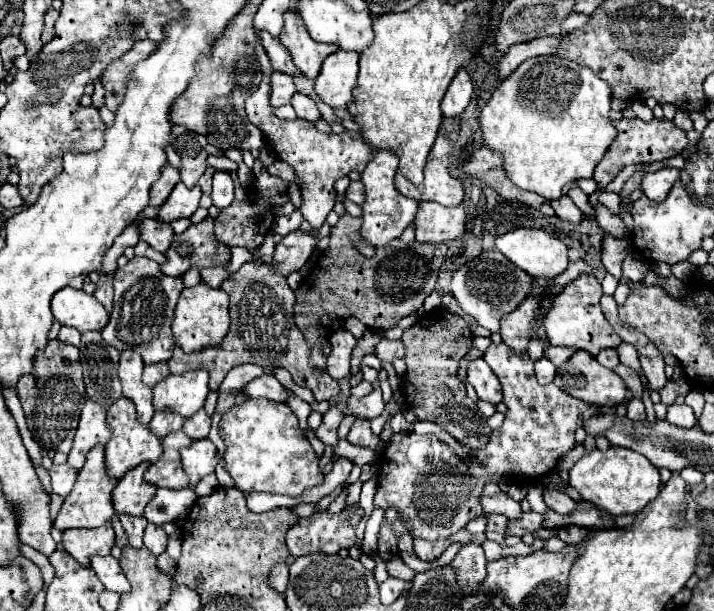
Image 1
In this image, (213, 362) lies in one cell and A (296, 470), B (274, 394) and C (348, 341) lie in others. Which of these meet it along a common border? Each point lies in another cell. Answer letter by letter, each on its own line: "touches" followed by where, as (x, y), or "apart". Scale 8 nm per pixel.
A: touches (235, 406)
B: touches (246, 393)
C: touches (330, 375)

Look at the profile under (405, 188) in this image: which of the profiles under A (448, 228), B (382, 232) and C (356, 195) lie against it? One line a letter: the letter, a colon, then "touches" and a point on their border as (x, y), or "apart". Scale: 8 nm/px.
A: touches (441, 204)
B: touches (400, 193)
C: apart

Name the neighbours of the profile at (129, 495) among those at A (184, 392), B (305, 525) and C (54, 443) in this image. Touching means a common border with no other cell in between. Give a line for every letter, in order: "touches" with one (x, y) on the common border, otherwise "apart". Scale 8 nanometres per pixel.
A: apart
B: apart
C: apart

